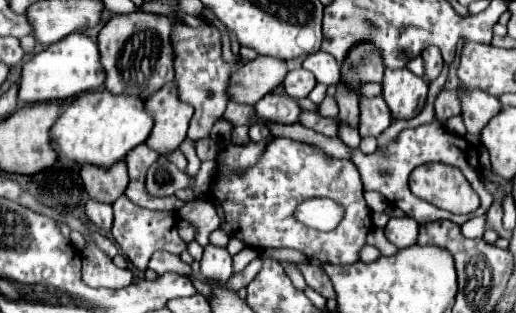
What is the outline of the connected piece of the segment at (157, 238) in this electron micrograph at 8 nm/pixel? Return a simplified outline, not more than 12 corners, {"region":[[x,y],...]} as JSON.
{"region":[[114,205],[112,237],[138,269],[154,251],[180,255],[186,243],[176,217]]}

